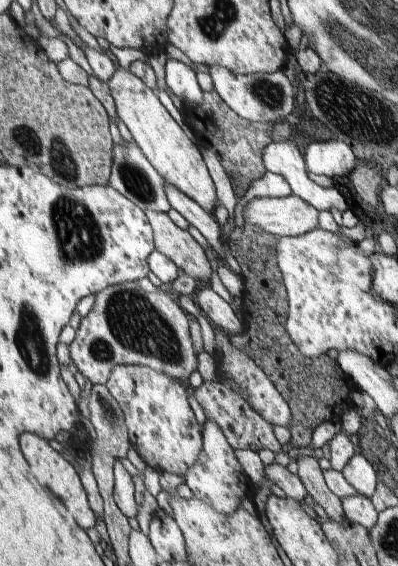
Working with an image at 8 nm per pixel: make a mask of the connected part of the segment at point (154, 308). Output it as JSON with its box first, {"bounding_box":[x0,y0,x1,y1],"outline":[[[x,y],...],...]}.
{"bounding_box":[69,282,198,385],"outline":[[[139,282],[115,284],[96,294],[95,305],[81,318],[69,346],[74,370],[80,371],[93,385],[106,385],[115,366],[142,365],[181,381],[187,381],[198,369],[187,315],[163,293],[163,288],[149,293],[139,287]]]}

